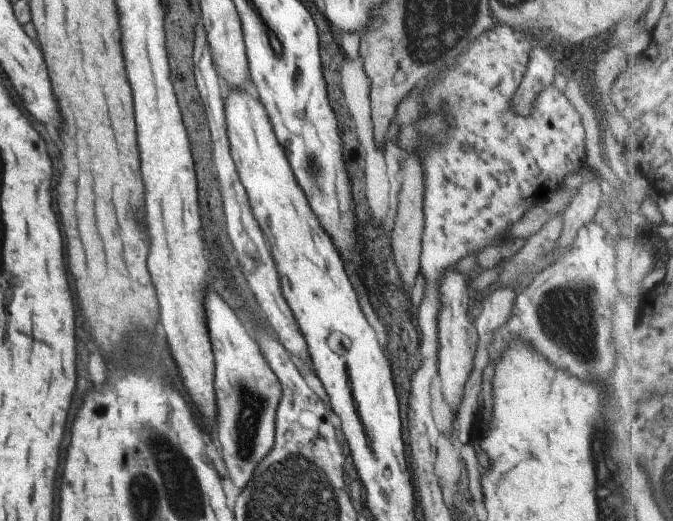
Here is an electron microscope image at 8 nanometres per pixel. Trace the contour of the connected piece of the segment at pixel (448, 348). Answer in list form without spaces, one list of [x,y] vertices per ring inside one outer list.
[[[447,270],[441,276],[441,282],[438,282],[436,286],[438,301],[440,302],[435,323],[438,338],[438,373],[441,378],[441,394],[444,401],[455,412],[454,420],[462,398],[463,384],[465,384],[471,368],[471,360],[477,342],[477,333],[473,322],[468,320],[469,288],[467,286],[469,284],[463,278],[463,274],[455,272],[455,270]]]

